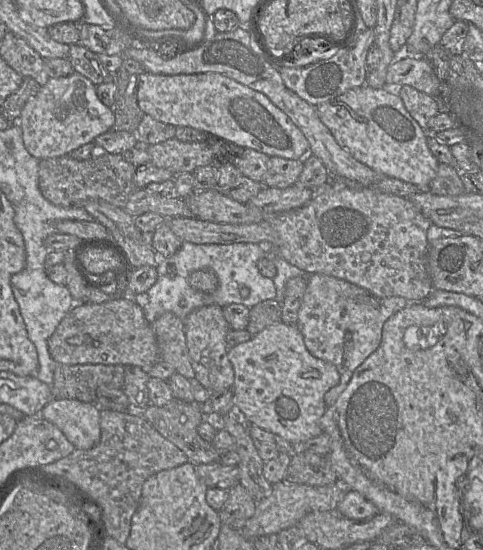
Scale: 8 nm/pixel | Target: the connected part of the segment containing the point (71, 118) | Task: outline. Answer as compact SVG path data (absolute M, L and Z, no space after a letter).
M74 72L66 77L42 79L41 89L26 102L17 123L22 129L23 143L27 151L42 160L69 155L78 147L94 142L96 137L113 128L115 114L112 108L98 98L96 85L82 74Z

